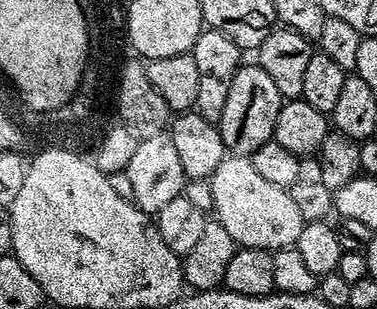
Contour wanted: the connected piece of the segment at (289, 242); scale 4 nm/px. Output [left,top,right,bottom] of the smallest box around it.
[210,156,304,251]

